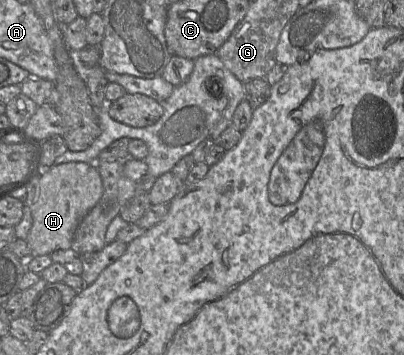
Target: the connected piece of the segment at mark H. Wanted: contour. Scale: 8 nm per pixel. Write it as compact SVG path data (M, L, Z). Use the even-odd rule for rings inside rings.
M73 161L43 168L31 207L32 226L26 238L32 255L50 255L56 250L71 248L78 225L102 194L103 183L95 163Z

